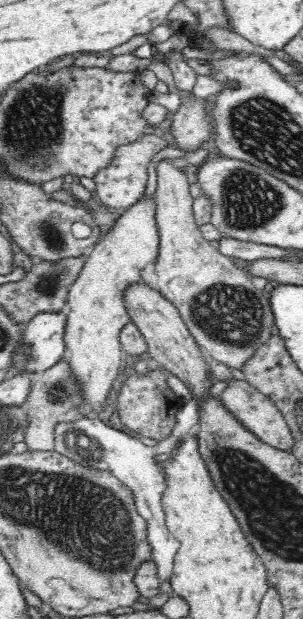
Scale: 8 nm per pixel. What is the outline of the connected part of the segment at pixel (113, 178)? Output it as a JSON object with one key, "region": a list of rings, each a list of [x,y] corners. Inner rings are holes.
{"region":[[[147,134],[144,138],[135,143],[129,143],[119,147],[116,159],[113,159],[111,166],[101,170],[97,177],[93,179],[96,185],[97,197],[99,201],[109,207],[117,209],[128,208],[141,199],[145,187],[147,187],[148,173],[147,165],[151,158],[159,155],[164,148],[168,147],[168,140],[155,134]]]}

